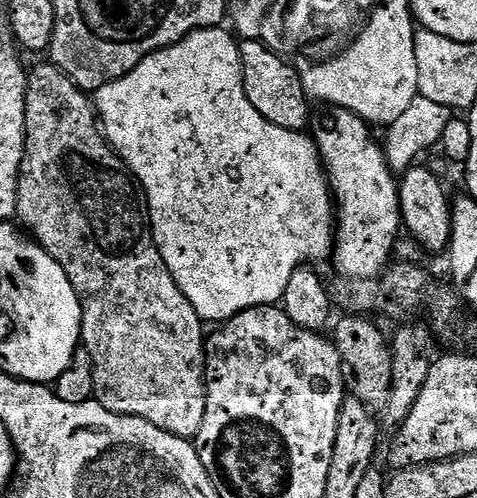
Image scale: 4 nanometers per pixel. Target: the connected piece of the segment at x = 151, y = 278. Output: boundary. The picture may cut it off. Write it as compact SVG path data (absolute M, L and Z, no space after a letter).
M51 62L40 64L36 69L27 73L28 89L26 90L26 142L24 143L24 157L20 167L20 177L16 185L16 216L19 223L30 233L40 247L45 248L66 270L66 278L70 278L70 286L80 296L82 306L82 330L80 339L83 351L90 354L92 369L94 370L94 399L106 410L117 412L123 416L142 418L162 430L166 430L175 436L194 438L202 426L202 418L206 414L206 398L208 397L208 385L204 382L204 341L206 339L205 321L190 306L190 302L178 290L158 246L152 239L152 222L148 219L148 205L146 197L127 164L121 160L115 148L108 143L101 125L98 123L98 113L90 99L89 93L83 92L73 80L61 68L57 68Z

